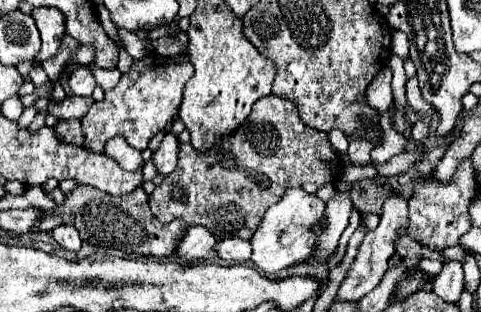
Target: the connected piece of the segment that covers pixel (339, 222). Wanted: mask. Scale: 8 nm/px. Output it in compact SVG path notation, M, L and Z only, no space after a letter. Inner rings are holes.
M338 192L338 196L326 204L324 250L320 250L320 254L316 254L316 258L312 258L312 262L320 262L320 260L328 258L336 250L338 238L346 230L348 220L350 220L350 214L352 214L350 194L348 192Z

